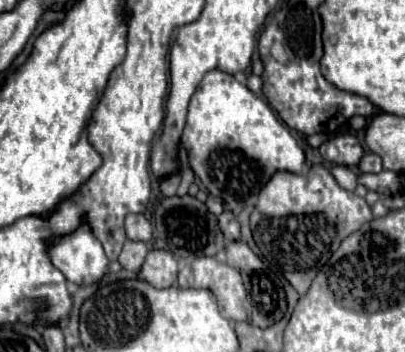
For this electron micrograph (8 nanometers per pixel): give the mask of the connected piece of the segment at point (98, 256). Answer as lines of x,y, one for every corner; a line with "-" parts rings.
82,225
68,237
62,237
50,249
50,259
62,275
76,285
94,285
108,273
108,257
92,231

